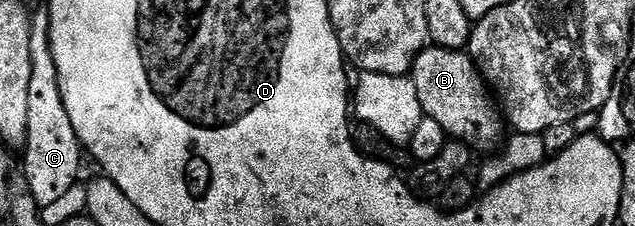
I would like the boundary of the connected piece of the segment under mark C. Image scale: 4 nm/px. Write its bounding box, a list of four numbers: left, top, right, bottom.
[22,19,82,208]

